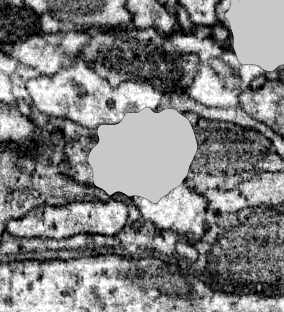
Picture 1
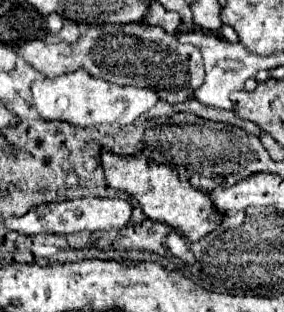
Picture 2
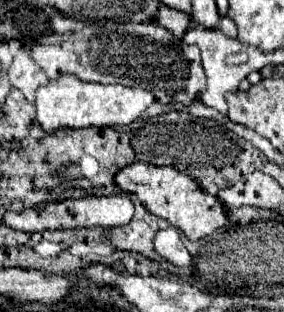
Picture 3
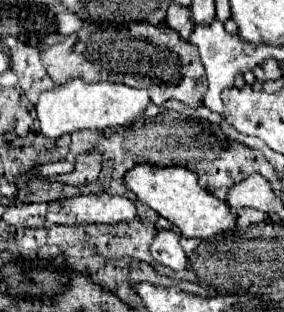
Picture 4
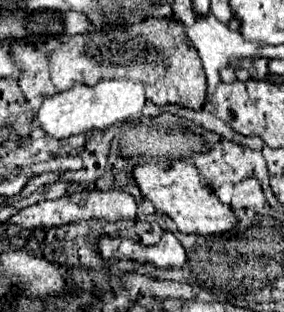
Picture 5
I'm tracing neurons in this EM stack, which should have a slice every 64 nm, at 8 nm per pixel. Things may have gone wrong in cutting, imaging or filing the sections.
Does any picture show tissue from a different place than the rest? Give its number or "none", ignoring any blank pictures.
none

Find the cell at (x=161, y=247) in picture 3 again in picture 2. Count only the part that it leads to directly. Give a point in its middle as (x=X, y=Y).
(x=175, y=245)

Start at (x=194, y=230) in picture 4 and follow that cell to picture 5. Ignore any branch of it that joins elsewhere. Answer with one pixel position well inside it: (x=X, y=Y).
(x=180, y=190)

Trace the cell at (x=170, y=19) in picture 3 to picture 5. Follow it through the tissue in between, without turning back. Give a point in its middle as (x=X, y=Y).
(x=184, y=13)

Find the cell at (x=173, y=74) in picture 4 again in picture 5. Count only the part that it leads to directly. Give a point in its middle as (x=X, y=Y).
(x=160, y=53)

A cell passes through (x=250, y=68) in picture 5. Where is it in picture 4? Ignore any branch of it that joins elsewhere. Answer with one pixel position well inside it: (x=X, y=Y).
(x=270, y=69)

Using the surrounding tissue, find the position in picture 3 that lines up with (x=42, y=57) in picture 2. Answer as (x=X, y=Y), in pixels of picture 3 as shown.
(x=42, y=57)

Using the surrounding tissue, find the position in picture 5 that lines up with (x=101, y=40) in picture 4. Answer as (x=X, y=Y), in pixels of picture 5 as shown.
(x=102, y=42)

